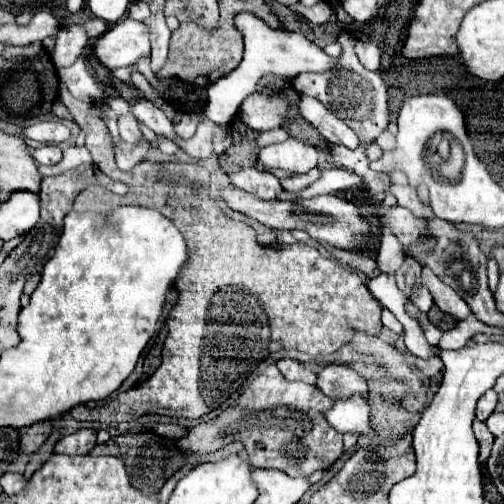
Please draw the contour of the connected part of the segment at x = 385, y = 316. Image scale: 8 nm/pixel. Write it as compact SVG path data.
M382 310L382 324L384 324L384 328L388 328L388 330L392 330L392 332L396 332L396 334L402 332L402 324L400 324L400 322L394 318L394 314L388 312L388 310Z

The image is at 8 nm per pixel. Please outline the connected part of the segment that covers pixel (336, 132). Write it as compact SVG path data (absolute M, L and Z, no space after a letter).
M302 96L298 102L298 112L328 142L344 144L346 148L358 146L358 136L354 134L354 130L346 122L342 122L338 116L334 116L320 100L316 100L312 96Z

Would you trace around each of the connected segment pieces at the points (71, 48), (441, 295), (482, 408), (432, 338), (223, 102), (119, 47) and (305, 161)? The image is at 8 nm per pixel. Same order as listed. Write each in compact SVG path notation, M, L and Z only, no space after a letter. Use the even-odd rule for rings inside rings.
M70 24L68 28L58 32L54 50L52 50L52 60L56 68L66 68L76 62L76 58L84 52L88 44L88 36L80 24Z
M424 268L424 270L422 270L422 286L432 292L434 302L436 302L436 306L438 306L442 312L452 314L452 316L458 318L458 320L464 320L464 318L470 314L468 304L466 304L450 286L442 284L442 282L434 276L434 272L432 272L430 268Z
M488 390L480 400L478 400L478 408L476 408L476 418L480 422L484 422L496 408L496 402L498 402L498 396L494 390Z
M422 314L420 316L420 320L418 320L420 324L422 324L422 328L424 328L424 334L426 334L426 340L430 342L430 344L438 344L438 340L442 338L442 332L436 328L436 326L432 326L430 322L428 322L428 318L426 318L426 314Z
M240 12L234 16L234 26L242 34L244 40L244 58L242 62L226 76L216 80L208 86L208 104L206 116L216 124L230 124L246 96L256 92L256 84L260 78L274 74L280 78L294 78L302 72L326 72L334 68L336 58L324 54L314 42L306 36L288 32L288 30L274 30L264 20L254 16L252 12Z
M124 18L106 30L92 46L98 62L106 68L132 66L150 54L150 34L144 22Z
M288 138L280 144L272 144L260 150L258 160L266 168L282 168L292 174L306 174L316 168L320 150L298 138Z

